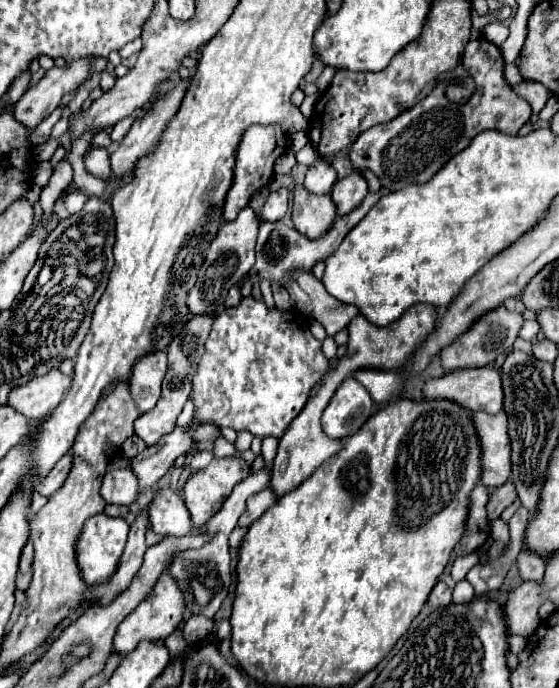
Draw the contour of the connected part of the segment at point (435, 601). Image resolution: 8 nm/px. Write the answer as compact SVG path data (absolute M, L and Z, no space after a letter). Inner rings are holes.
M439 581L435 587L433 587L433 591L431 591L431 595L429 595L429 601L427 601L429 605L433 605L433 607L443 607L443 605L449 605L451 603L451 589L443 583L443 581Z

